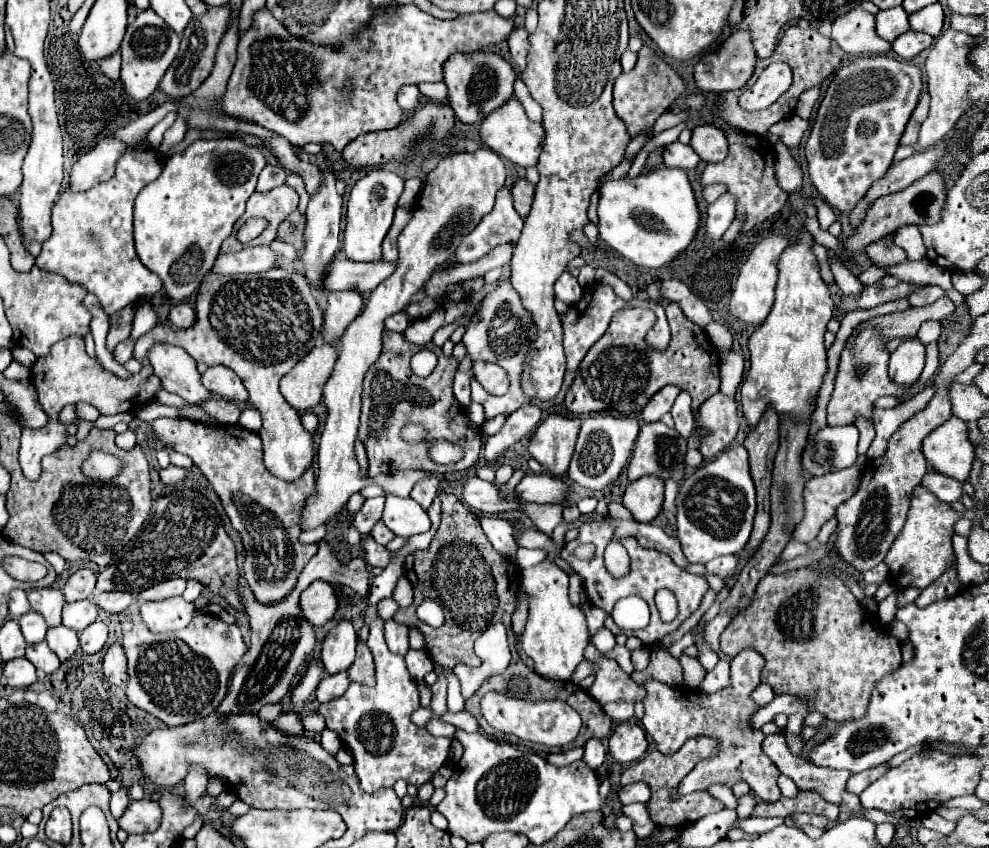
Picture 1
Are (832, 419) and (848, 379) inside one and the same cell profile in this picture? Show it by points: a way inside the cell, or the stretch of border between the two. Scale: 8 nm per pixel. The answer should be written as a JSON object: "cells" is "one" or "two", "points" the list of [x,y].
{"cells":"one","points":[[841,389]]}

